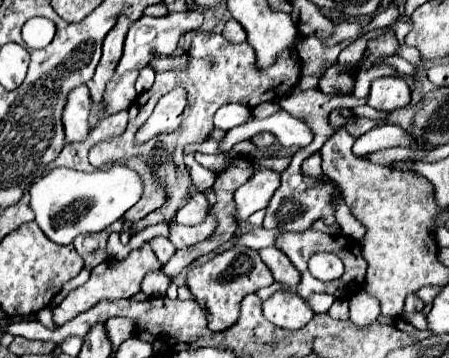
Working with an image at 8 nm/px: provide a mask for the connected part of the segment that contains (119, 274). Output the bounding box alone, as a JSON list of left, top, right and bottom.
[53,242,161,326]

